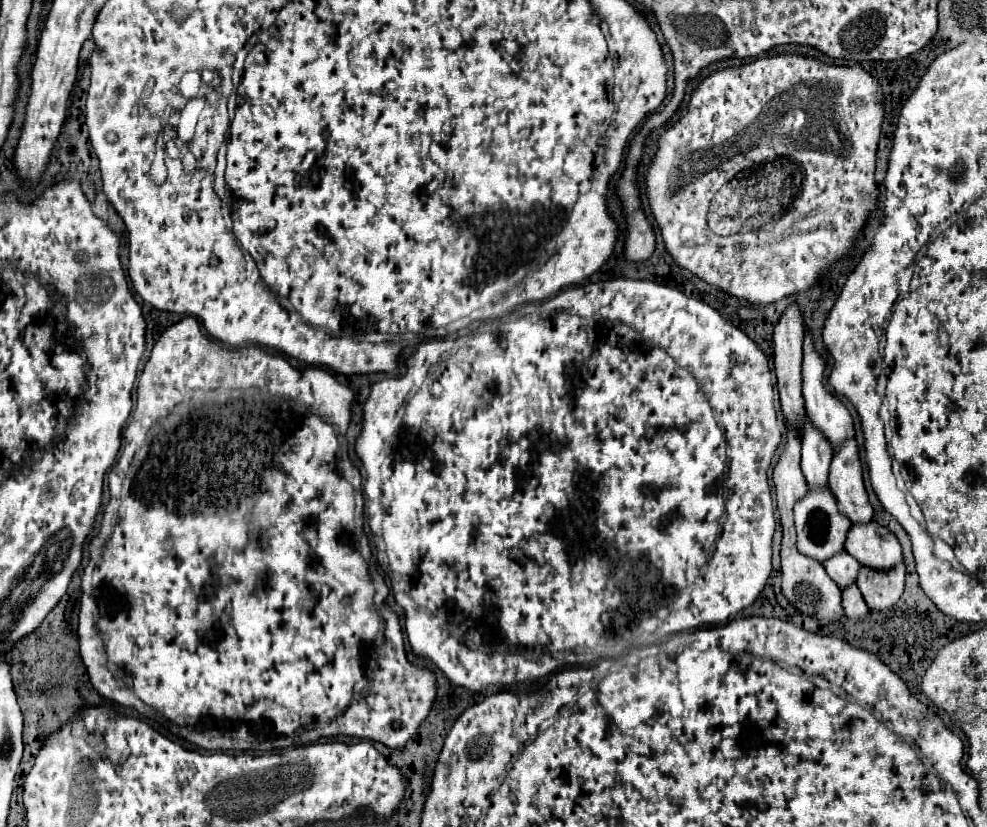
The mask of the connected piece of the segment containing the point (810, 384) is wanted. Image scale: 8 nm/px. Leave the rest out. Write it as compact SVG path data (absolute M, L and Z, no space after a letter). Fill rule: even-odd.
M805 329L805 341L803 341L803 399L805 399L805 409L807 409L807 415L815 421L815 425L819 425L819 429L823 429L823 435L829 437L833 449L837 449L845 439L853 437L853 419L851 419L847 407L823 385L825 369L827 369L827 361L815 349L811 331Z

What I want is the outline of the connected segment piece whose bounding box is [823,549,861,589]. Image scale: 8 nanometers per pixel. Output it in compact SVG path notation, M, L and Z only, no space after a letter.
M843 549L841 553L837 553L837 555L829 557L827 561L823 561L823 567L825 567L827 575L843 589L843 587L855 583L855 575L859 573L861 563Z

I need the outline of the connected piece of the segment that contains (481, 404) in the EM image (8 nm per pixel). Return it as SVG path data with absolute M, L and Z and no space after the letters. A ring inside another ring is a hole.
M555 253L543 257L543 263L533 273L533 281L529 281L533 289L527 289L527 295L517 301L521 307L502 318L478 321L455 334L423 341L410 357L402 361L404 373L375 383L363 407L363 431L355 447L365 471L373 473L373 467L379 469L383 521L368 521L368 524L378 562L384 571L388 571L394 598L405 611L405 631L411 649L417 655L431 659L453 685L471 691L481 691L487 685L511 687L517 683L531 683L571 663L617 657L631 647L658 644L662 638L696 629L699 625L723 625L731 615L749 607L757 599L771 575L775 513L767 471L773 453L781 443L781 431L773 409L771 371L763 351L713 307L653 281L623 277L563 287L556 297L541 305L534 304L532 301L537 301L535 289L539 289L537 273L543 265L553 263L553 255ZM699 385L709 393L709 403ZM565 447L573 449L573 459L569 463L565 461L567 457L563 457ZM724 477L729 489L727 505L721 491ZM725 507L727 519L719 521ZM409 595L419 601L419 605ZM499 645L503 645L503 649L515 649L517 653L499 653Z

